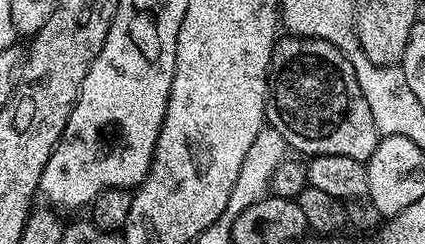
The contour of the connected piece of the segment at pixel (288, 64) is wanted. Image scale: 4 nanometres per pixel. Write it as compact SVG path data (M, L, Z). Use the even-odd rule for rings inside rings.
M282 36L275 41L268 75L266 122L280 134L291 151L299 150L305 156L346 156L366 163L372 152L376 152L380 137L376 120L372 120L372 108L368 108L364 92L360 92L352 64L346 59L344 52L340 52L340 48L319 38Z

